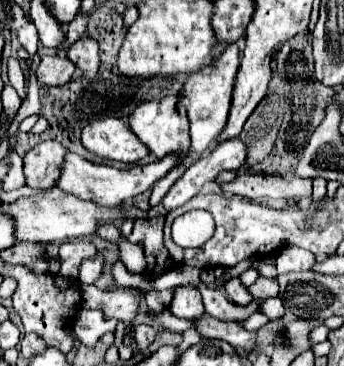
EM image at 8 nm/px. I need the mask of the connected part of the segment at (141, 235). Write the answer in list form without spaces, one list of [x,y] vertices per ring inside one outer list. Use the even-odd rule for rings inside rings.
[[[165,216],[139,218],[134,222],[133,230],[127,239],[133,244],[144,245],[144,255],[152,272],[162,274],[170,268],[170,258],[163,242]]]

